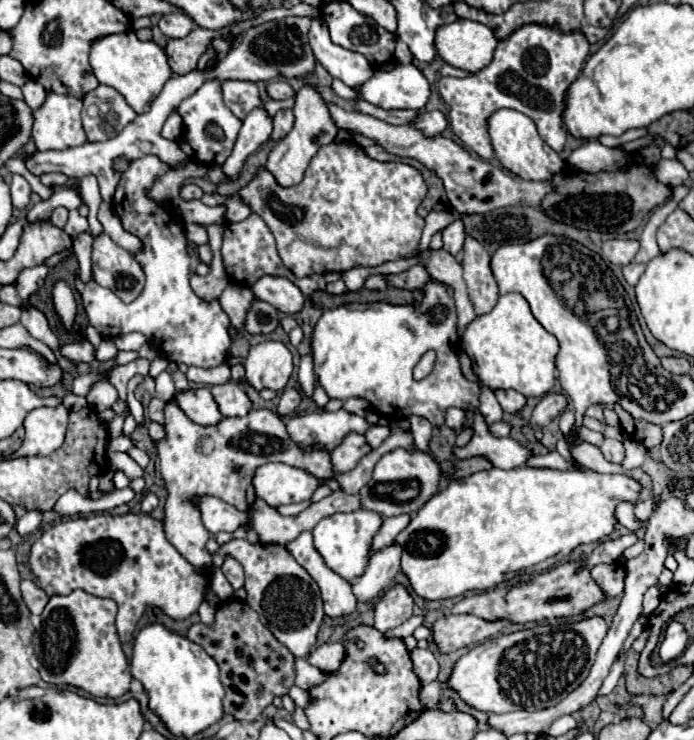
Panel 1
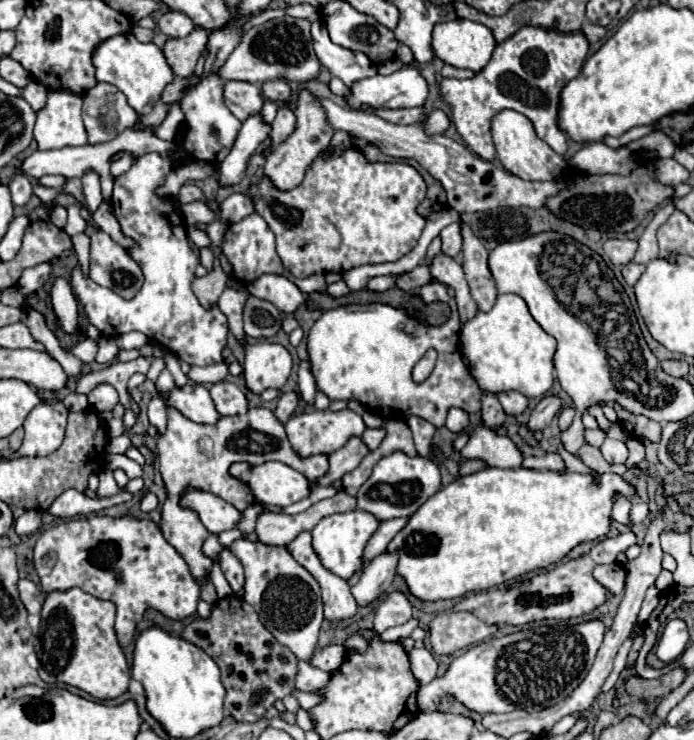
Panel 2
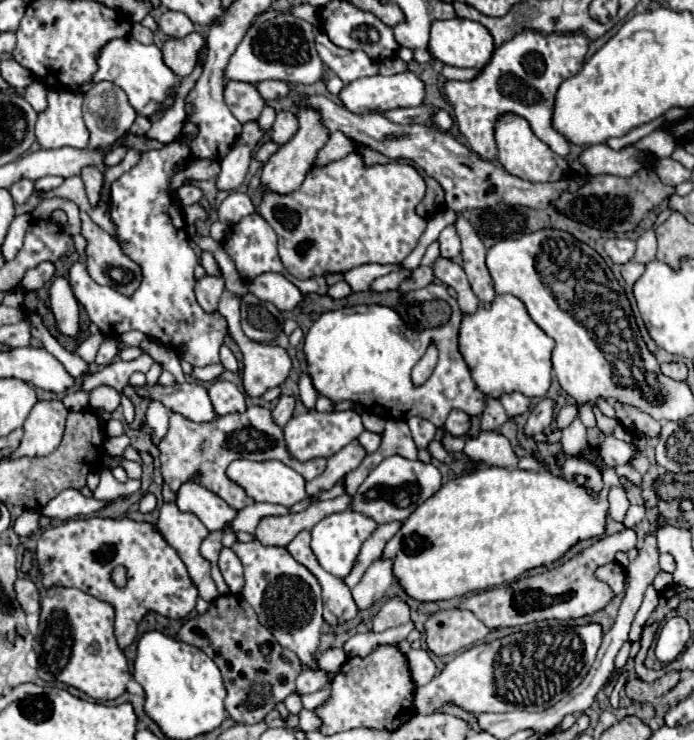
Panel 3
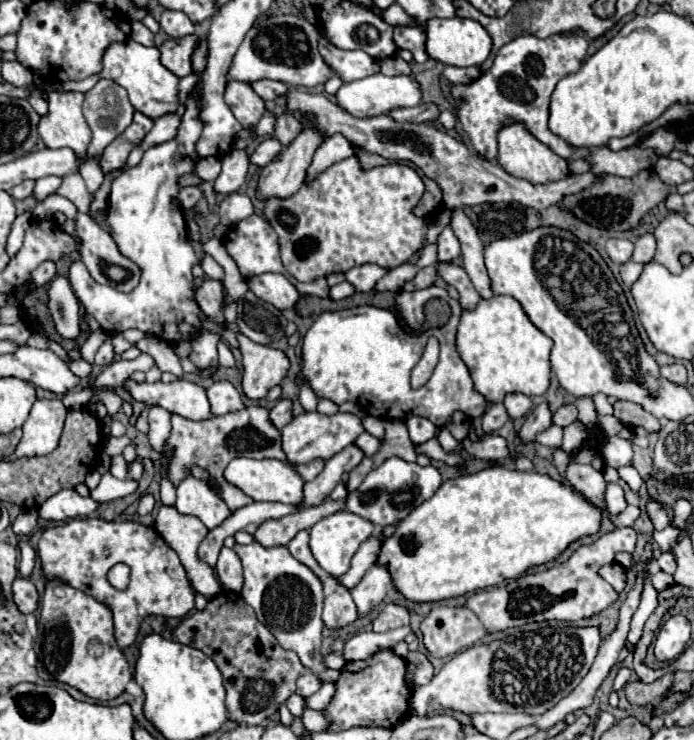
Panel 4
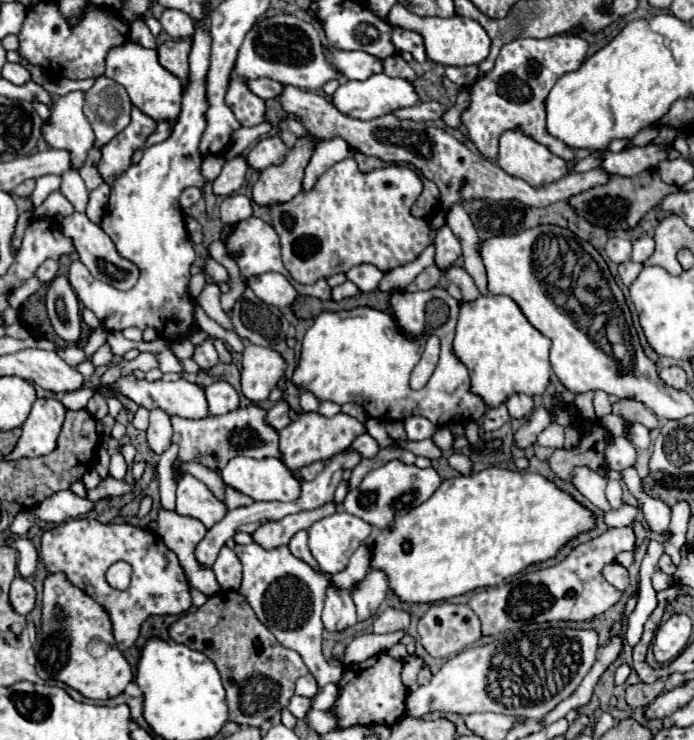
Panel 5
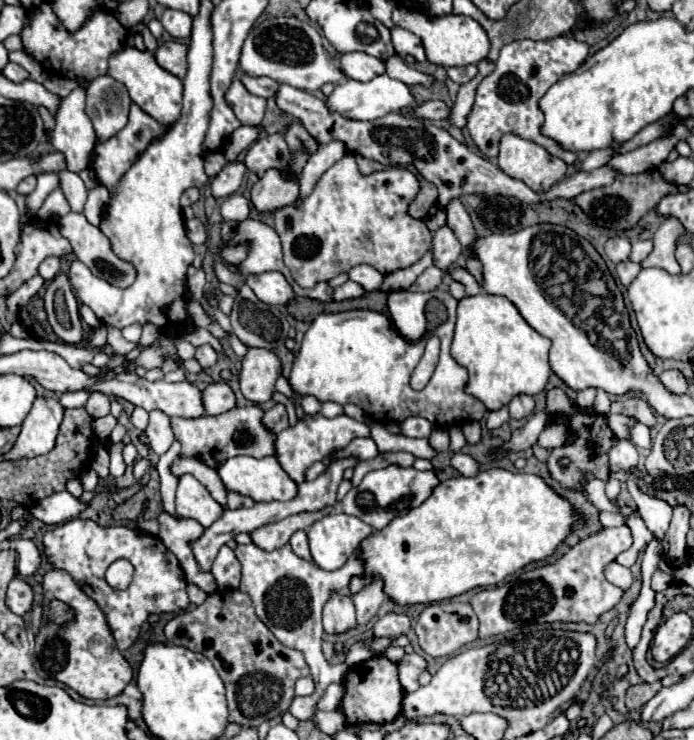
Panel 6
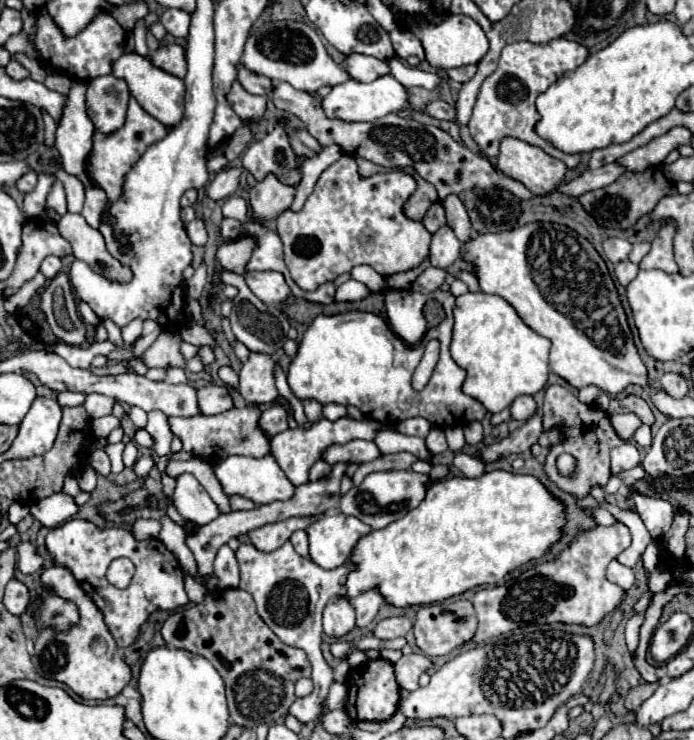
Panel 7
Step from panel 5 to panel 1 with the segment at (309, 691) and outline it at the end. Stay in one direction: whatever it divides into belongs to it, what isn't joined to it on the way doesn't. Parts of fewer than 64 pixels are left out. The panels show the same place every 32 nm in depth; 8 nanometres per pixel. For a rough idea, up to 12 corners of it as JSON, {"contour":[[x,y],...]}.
{"contour":[[294,658],[294,684],[302,690],[324,680],[324,672],[304,658]]}

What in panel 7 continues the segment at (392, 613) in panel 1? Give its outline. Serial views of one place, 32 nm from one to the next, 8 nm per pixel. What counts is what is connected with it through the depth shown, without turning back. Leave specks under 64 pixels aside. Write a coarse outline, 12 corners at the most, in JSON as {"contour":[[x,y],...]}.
{"contour":[[390,616],[376,624],[376,638],[406,636],[406,616]]}

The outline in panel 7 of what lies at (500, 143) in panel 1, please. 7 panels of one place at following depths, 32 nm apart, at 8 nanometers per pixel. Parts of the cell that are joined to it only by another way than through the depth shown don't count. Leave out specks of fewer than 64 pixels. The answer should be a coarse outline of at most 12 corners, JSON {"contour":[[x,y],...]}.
{"contour":[[510,136],[498,168],[536,196],[566,174],[562,160]]}

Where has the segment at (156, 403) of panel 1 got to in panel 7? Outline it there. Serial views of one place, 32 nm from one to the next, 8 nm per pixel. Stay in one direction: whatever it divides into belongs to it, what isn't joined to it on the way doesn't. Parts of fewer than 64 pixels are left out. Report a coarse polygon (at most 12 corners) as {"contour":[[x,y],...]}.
{"contour":[[152,410],[146,432],[154,440],[152,450],[158,456],[171,452],[168,416]]}

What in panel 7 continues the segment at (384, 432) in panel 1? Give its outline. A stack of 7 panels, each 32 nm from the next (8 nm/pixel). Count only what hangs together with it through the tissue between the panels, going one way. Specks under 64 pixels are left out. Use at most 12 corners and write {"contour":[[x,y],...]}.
{"contour":[[352,440],[344,446],[328,448],[324,460],[370,462],[378,458],[372,440]]}

